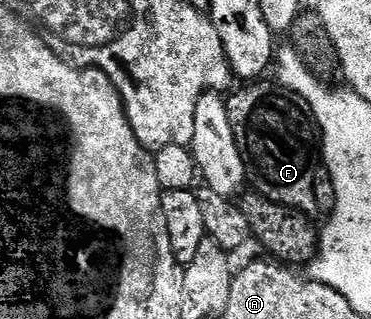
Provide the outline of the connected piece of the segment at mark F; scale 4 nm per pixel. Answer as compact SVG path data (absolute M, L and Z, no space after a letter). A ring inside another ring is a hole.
M251 82L246 86L239 86L243 88L237 89L236 87L226 97L229 126L233 128L235 145L245 162L250 187L273 202L292 208L294 212L318 213L319 207L317 198L313 194L313 182L315 181L317 157L321 152L321 133L316 125L313 110L309 102L305 102L305 98L301 98L293 90L284 88L282 84L263 83Z

